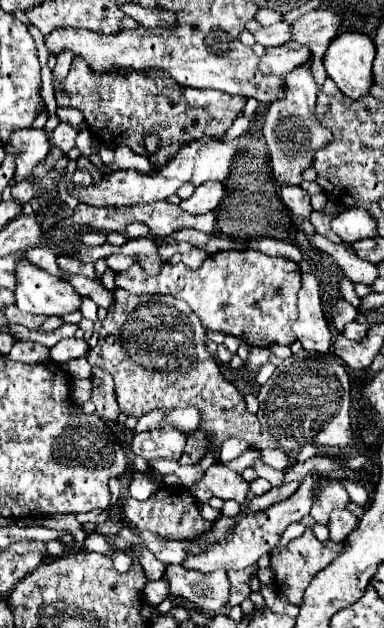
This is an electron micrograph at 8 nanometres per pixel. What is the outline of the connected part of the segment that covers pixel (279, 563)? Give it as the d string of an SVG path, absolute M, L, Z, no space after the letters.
M307 520L303 522L305 526L305 534L291 540L281 552L273 554L271 556L271 570L275 574L275 584L279 586L279 592L295 606L301 606L303 602L303 592L305 588L309 586L309 582L313 580L313 576L323 570L325 566L329 566L329 562L333 562L333 558L337 558L337 554L341 554L343 550L343 544L337 544L337 542L319 542L313 534L313 522L309 524Z

